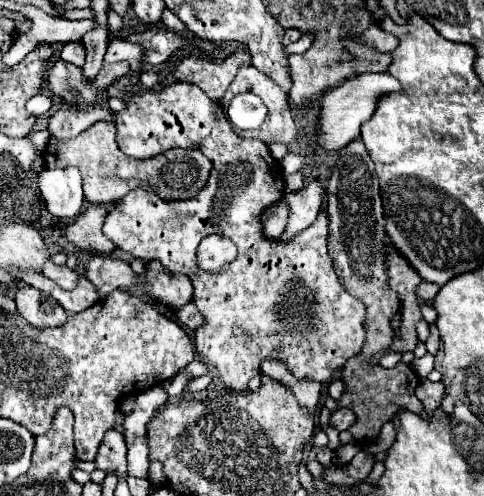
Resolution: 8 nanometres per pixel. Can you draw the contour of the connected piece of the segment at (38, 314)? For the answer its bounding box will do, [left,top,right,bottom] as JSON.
[15,286,67,328]

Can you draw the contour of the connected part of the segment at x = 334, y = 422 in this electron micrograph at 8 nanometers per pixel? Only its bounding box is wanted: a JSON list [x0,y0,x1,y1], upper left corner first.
[329,408,355,432]

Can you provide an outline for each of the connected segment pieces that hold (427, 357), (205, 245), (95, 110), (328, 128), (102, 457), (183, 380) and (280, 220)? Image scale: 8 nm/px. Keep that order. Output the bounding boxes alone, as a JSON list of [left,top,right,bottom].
[[411,353,435,378],[199,236,237,270],[47,104,113,140],[317,72,399,152],[95,430,127,476],[161,373,192,399],[265,202,287,240]]

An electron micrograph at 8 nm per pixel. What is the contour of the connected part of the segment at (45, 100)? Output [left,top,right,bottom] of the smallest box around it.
[27,94,51,116]

